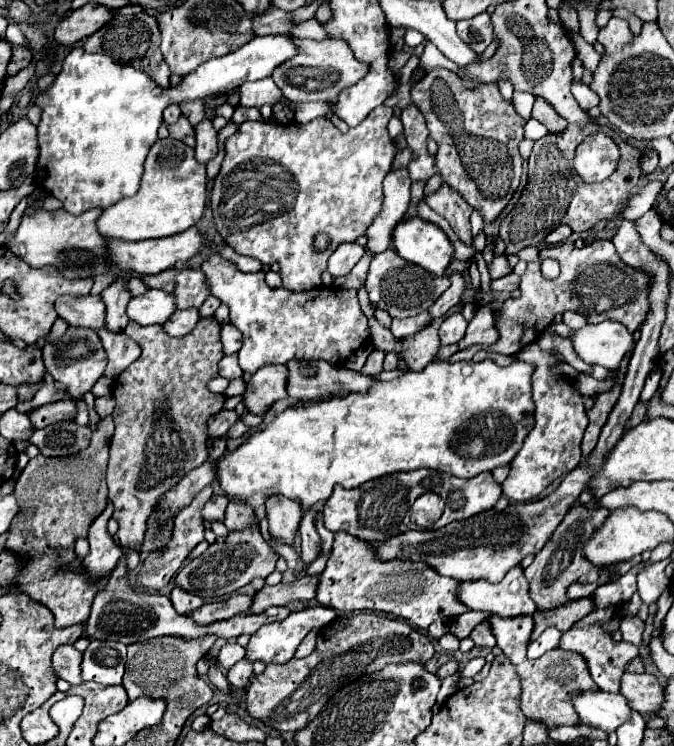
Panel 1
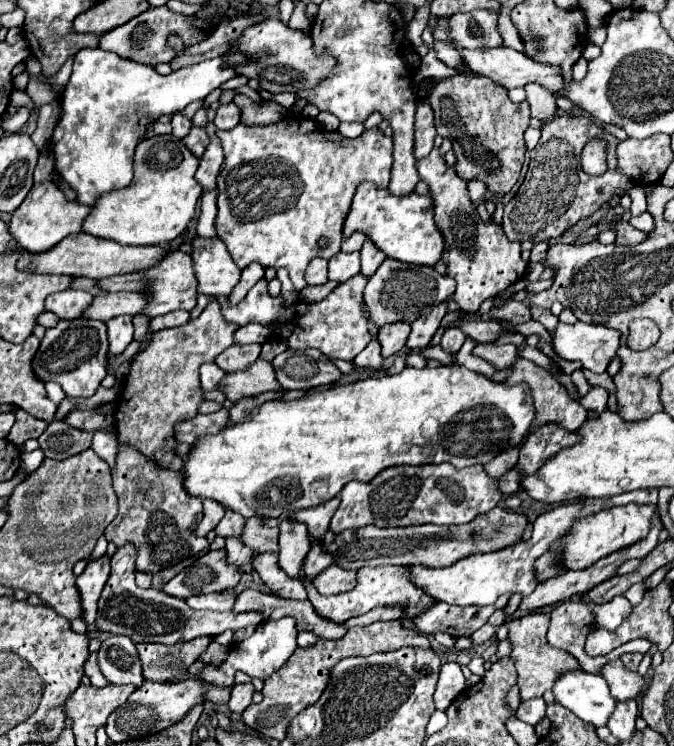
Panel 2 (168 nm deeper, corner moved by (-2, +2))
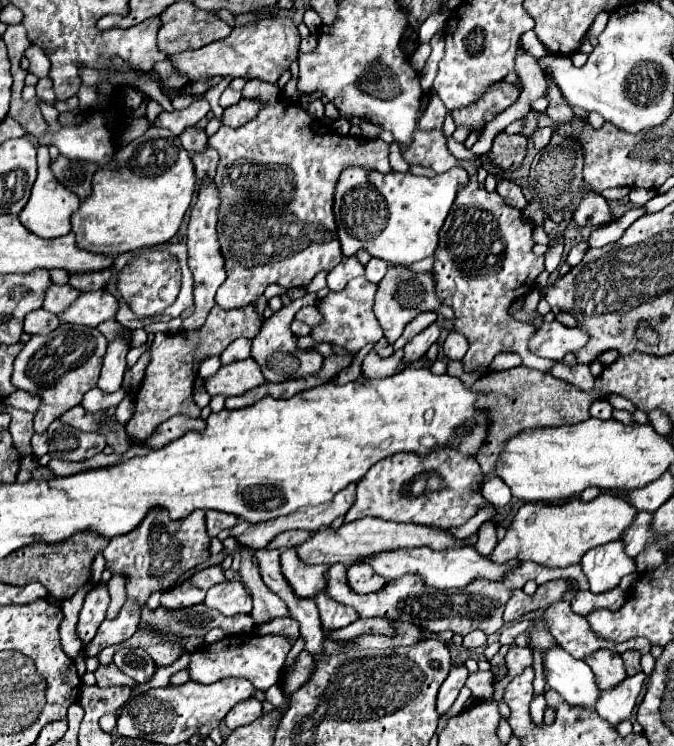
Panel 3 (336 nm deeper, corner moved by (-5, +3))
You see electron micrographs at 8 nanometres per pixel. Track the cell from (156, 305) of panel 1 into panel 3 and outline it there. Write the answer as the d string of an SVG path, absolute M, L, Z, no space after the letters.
M92 291L92 293L80 293L80 297L60 315L62 321L76 323L76 325L88 325L98 327L100 323L114 319L118 311L118 301L108 291Z

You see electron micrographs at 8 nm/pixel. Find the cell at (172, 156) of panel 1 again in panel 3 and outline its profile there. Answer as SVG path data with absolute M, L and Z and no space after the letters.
M150 127L142 137L120 147L116 167L120 167L120 171L104 167L94 173L92 195L80 205L80 211L72 215L72 231L78 247L120 255L168 243L178 233L196 187L190 153L184 151L180 139L168 129Z

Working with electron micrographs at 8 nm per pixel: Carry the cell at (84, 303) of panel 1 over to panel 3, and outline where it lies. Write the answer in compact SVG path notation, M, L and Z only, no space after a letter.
M52 285L52 287L48 287L48 291L46 291L44 309L48 309L50 313L60 315L62 311L66 311L66 309L76 301L78 295L80 295L80 291L76 291L76 289L70 287L70 285L64 285L64 287Z

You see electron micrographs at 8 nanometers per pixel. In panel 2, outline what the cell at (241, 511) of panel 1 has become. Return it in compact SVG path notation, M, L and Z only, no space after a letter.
M249 518L243 530L243 544L253 548L255 552L279 552L277 548L279 528L265 528L263 520Z

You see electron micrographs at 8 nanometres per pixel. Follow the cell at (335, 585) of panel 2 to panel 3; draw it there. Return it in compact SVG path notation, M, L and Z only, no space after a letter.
M356 563L356 565L348 567L346 577L348 577L348 587L354 593L374 593L374 591L382 589L382 585L384 585L384 579L380 575L376 575L376 571L372 567L368 567L366 563Z

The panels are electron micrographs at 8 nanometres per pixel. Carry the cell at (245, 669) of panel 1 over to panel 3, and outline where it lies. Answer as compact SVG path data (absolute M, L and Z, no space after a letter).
M250 697L250 699L244 699L240 703L236 703L232 707L232 711L224 717L228 729L236 729L236 727L242 727L242 725L248 725L252 723L254 719L258 719L262 715L262 705L258 699Z

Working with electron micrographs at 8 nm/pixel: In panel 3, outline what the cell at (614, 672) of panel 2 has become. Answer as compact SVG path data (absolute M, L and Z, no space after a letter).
M610 649L594 651L592 655L588 655L586 663L592 667L592 671L598 679L598 687L602 691L614 689L628 677L624 671L624 665L622 665L622 657Z

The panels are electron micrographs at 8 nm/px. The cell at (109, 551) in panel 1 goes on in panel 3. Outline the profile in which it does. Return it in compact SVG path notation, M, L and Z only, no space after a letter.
M96 585L88 591L84 599L84 607L80 611L80 621L78 621L78 635L84 643L90 643L100 627L100 623L106 617L106 609L110 605L110 595L106 585Z

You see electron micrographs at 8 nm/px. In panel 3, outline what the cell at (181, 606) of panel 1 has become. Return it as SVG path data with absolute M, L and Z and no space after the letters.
M240 579L224 581L214 585L204 599L206 607L220 611L222 615L236 615L236 613L250 613L252 611L252 597L240 583Z

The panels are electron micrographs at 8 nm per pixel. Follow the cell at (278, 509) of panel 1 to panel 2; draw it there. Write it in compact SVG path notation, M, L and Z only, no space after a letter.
M287 518L281 520L281 536L279 536L279 566L291 576L301 576L301 564L311 548L311 538L301 522L291 522Z

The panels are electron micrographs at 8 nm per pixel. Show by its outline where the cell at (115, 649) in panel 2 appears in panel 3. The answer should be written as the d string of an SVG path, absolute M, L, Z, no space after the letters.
M140 647L118 649L114 653L114 663L116 663L116 667L122 673L126 673L128 677L132 677L138 685L148 683L152 679L154 671L156 671L152 657L144 649L140 649Z

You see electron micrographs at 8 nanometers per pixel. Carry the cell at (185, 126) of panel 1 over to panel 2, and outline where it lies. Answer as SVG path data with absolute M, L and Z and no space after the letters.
M191 128L191 132L185 136L185 146L197 156L197 158L201 158L203 156L203 152L205 152L205 148L207 148L207 144L209 144L209 136L207 136L207 132L203 130L203 128Z

